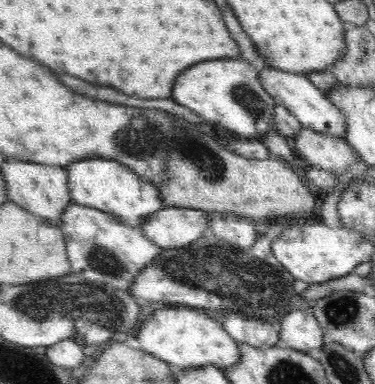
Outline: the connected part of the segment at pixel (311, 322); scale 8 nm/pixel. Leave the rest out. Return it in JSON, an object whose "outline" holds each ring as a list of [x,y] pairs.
{"outline":[[[301,310],[286,313],[280,321],[277,347],[295,349],[305,354],[321,349],[326,337],[314,315]]]}

